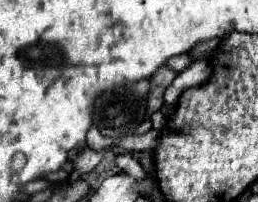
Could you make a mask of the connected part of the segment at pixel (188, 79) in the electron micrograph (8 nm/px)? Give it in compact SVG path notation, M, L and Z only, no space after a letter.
M197 60L193 62L187 70L183 70L175 80L173 84L167 88L165 92L165 104L177 104L179 102L179 96L187 90L187 88L195 88L195 86L201 86L205 84L209 78L211 78L213 70L211 70L211 64L207 60Z

